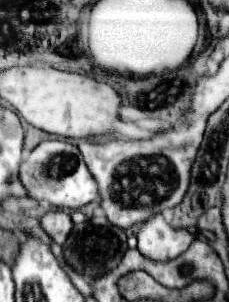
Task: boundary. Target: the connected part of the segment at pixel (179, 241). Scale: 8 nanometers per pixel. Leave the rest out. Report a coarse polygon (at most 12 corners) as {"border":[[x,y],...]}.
{"border":[[162,216],[138,232],[138,250],[168,262],[188,250],[194,236],[174,230]]}

